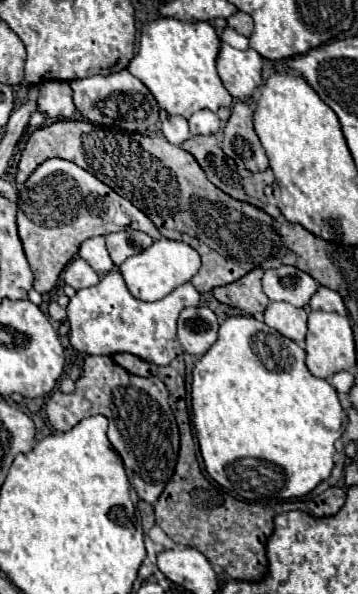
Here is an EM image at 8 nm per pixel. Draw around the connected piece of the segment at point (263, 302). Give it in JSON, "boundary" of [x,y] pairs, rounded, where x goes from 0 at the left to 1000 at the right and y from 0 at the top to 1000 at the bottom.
{"boundary":[[[712,451],[696,461],[684,461],[679,468],[656,471],[634,481],[601,485],[595,498],[612,508],[651,515],[651,519],[668,519],[701,532],[735,529],[751,512],[751,502],[729,488],[729,465],[735,465],[735,455]]]}

